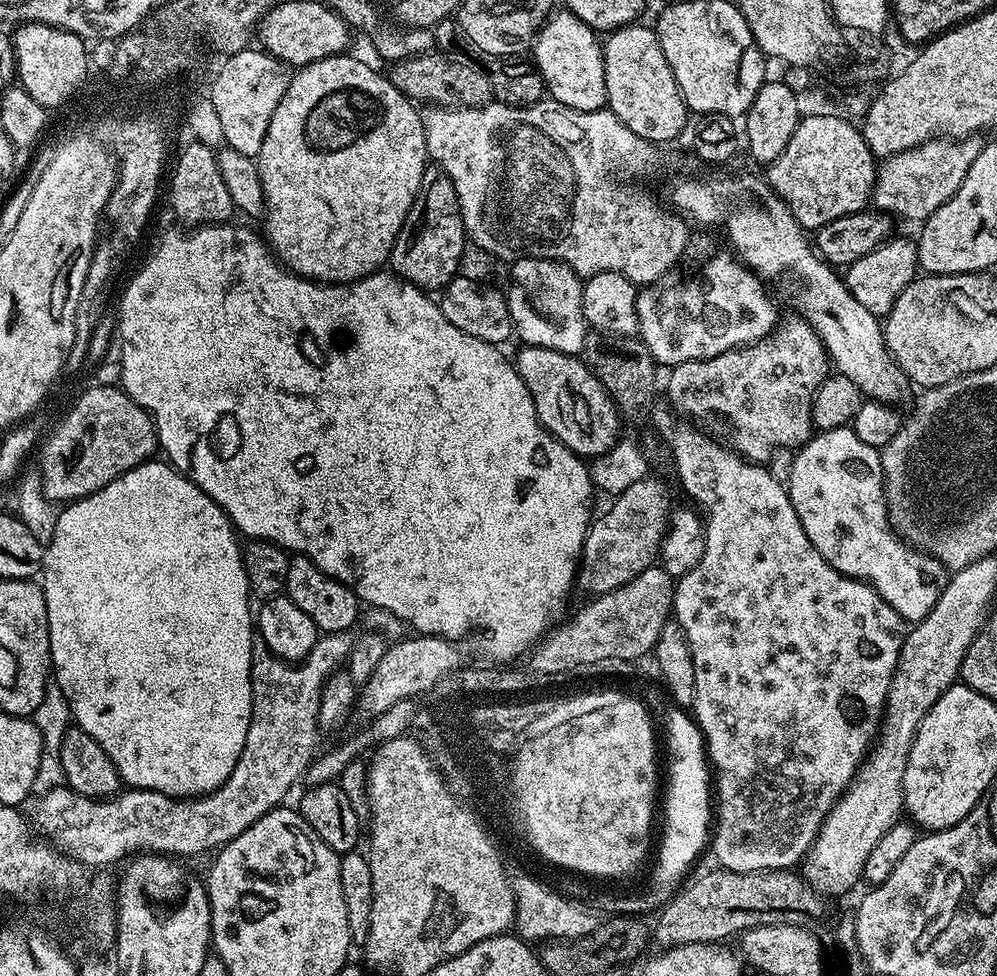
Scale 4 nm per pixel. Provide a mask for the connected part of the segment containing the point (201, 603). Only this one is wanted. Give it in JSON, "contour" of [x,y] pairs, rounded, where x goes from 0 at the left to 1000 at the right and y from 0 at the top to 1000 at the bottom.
{"contour":[[[156,469],[149,470],[137,480],[132,480],[129,484],[123,484],[116,491],[109,494],[105,500],[99,500],[97,504],[91,504],[89,508],[83,508],[81,512],[73,512],[67,517],[68,520],[61,529],[55,530],[56,538],[52,544],[52,552],[47,554],[44,563],[44,574],[42,581],[42,601],[46,617],[46,629],[49,637],[49,670],[51,672],[51,683],[54,685],[54,699],[59,702],[62,711],[69,719],[71,737],[75,745],[86,748],[102,768],[114,781],[118,789],[121,800],[125,804],[134,807],[149,807],[155,811],[161,811],[168,816],[206,816],[209,811],[214,811],[235,789],[239,777],[243,773],[243,764],[247,764],[247,748],[251,748],[251,736],[253,735],[253,654],[255,651],[255,623],[249,620],[251,616],[251,603],[249,601],[249,589],[245,583],[245,572],[243,569],[243,557],[240,557],[239,546],[225,522],[220,520],[213,509],[202,502],[184,483],[178,482],[172,474],[163,473],[159,475]]]}

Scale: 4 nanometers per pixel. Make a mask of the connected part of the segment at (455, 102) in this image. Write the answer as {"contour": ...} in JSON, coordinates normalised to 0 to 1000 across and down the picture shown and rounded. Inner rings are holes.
{"contour":[[[434,51],[394,65],[391,70],[393,87],[414,105],[429,102],[425,105],[443,111],[483,111],[494,106],[495,95],[488,73],[482,67],[480,70],[469,61],[456,61],[449,55],[445,51]]]}

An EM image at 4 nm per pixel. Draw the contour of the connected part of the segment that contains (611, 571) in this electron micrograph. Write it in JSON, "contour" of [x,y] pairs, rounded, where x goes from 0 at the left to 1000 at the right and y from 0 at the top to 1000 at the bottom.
{"contour":[[[647,490],[636,494],[613,513],[614,517],[593,534],[586,552],[584,585],[580,594],[591,609],[603,609],[623,601],[656,578],[676,513],[670,509],[670,500],[662,492]]]}

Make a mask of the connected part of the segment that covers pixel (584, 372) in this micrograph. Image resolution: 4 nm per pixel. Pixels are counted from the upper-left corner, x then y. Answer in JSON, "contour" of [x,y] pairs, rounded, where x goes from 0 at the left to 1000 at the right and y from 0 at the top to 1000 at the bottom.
{"contour":[[[535,352],[523,358],[516,365],[518,382],[532,400],[546,440],[583,469],[597,469],[615,459],[624,447],[624,425],[587,370],[582,365],[569,365],[560,359]]]}

